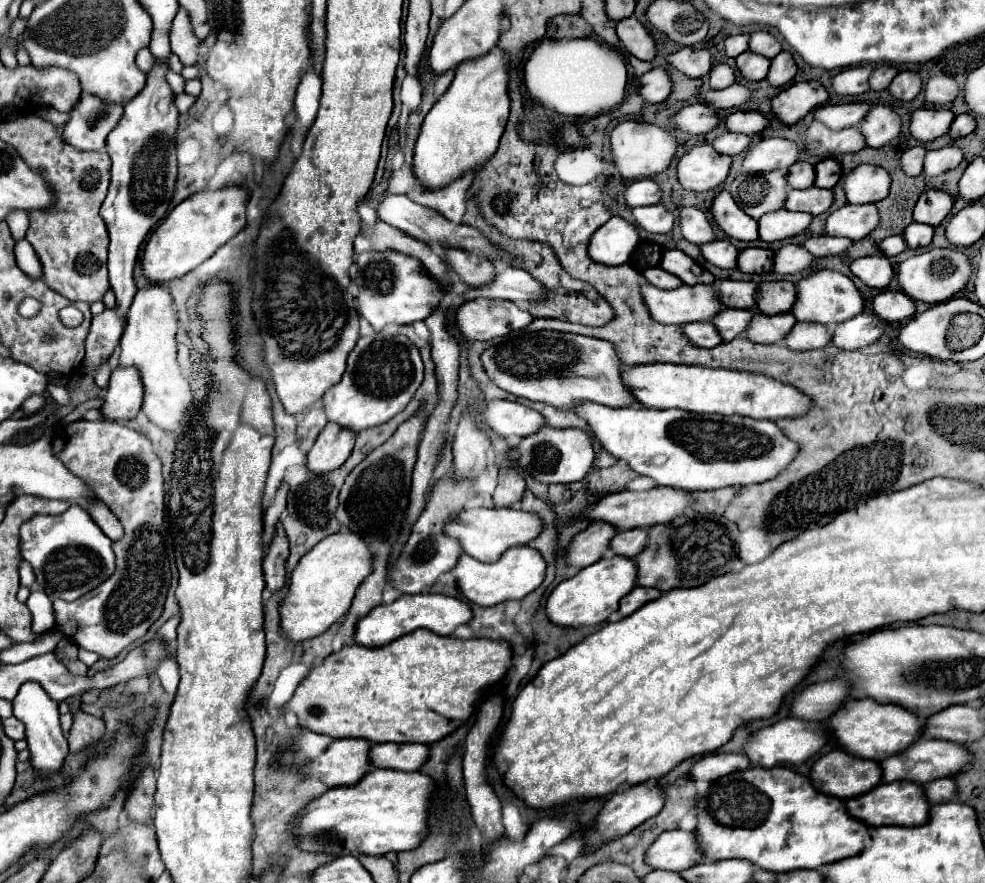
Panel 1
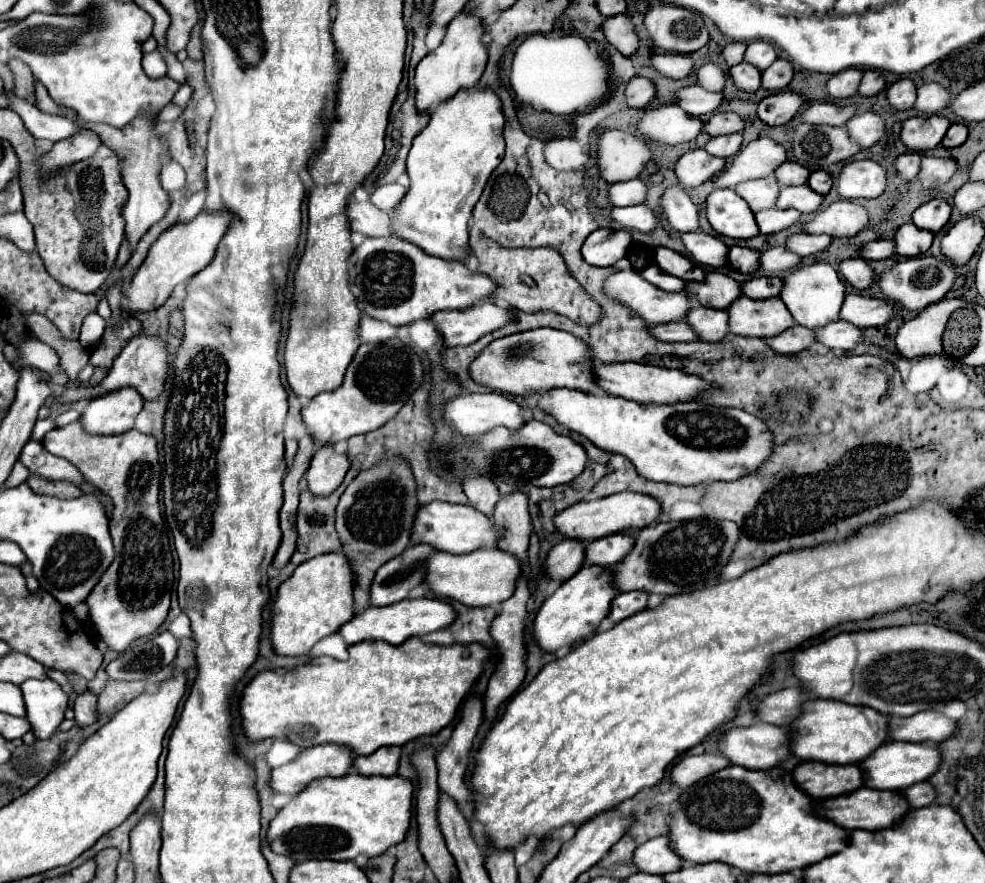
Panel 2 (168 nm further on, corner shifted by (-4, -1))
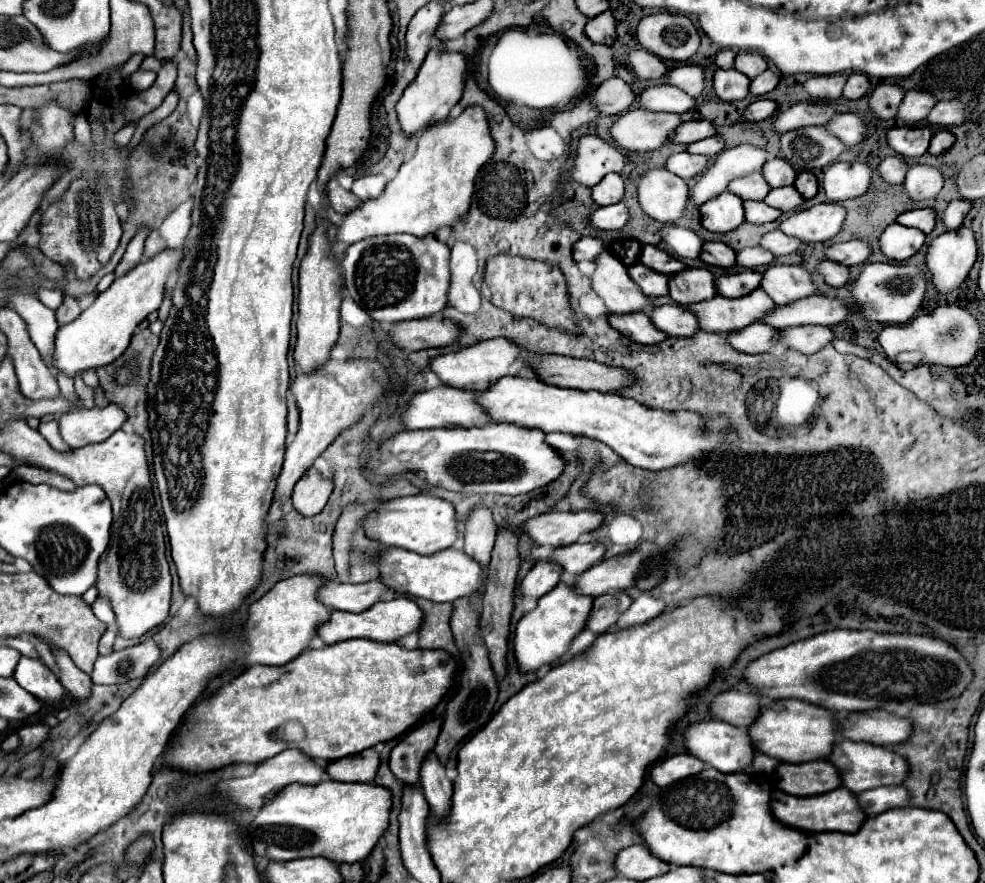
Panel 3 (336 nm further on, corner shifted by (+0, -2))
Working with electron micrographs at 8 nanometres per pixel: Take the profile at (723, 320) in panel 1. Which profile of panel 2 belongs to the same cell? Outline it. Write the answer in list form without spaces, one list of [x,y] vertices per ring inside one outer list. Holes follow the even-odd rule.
[[[694,305],[688,309],[688,315],[684,315],[682,321],[696,331],[698,339],[708,343],[716,343],[728,333],[728,313],[720,309]]]

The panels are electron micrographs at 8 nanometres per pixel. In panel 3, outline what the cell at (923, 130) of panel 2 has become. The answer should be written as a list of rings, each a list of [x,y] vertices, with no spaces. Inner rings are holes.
[[[898,126],[888,130],[888,146],[902,156],[922,156],[930,146],[932,130],[926,126]]]

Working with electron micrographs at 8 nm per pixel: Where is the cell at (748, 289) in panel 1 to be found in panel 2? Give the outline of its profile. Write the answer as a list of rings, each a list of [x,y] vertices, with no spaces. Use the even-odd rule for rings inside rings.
[[[720,271],[706,273],[704,281],[690,281],[686,289],[690,299],[696,299],[704,307],[726,309],[734,299],[742,295],[740,283]]]

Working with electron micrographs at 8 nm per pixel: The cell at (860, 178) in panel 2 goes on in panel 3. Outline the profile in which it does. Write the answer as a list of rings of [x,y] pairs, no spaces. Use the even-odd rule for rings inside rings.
[[[834,162],[824,172],[824,190],[830,202],[858,198],[872,184],[872,168],[866,162]]]

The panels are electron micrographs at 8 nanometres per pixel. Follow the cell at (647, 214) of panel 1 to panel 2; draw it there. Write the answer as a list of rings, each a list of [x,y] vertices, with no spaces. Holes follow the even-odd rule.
[[[646,205],[614,207],[612,221],[616,221],[622,229],[638,229],[638,231],[652,231],[652,227],[656,225],[656,217]]]

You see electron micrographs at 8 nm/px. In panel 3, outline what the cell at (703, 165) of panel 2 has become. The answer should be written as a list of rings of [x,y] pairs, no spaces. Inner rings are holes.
[[[688,152],[672,154],[668,158],[668,162],[666,162],[666,170],[670,170],[676,176],[680,176],[682,180],[690,180],[690,178],[702,174],[704,168],[708,168],[708,158],[706,156],[688,154]]]

